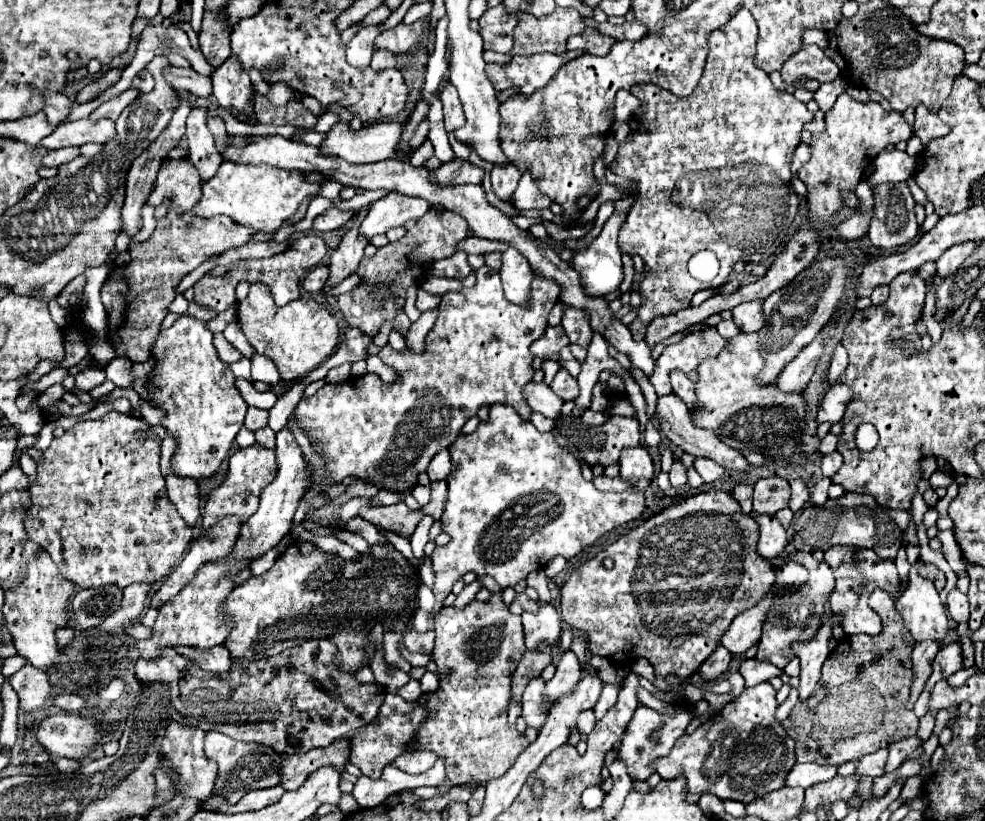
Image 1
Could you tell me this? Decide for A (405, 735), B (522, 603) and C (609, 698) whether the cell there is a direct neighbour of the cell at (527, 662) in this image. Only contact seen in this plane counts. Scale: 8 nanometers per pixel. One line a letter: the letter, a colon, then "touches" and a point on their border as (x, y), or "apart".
A: touches (513, 673)
B: apart
C: apart

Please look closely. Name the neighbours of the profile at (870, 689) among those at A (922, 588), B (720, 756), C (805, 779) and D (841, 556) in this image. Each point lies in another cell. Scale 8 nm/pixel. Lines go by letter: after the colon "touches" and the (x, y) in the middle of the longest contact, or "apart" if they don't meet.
A: touches (903, 623)
B: touches (792, 739)
C: touches (817, 763)
D: touches (875, 612)

